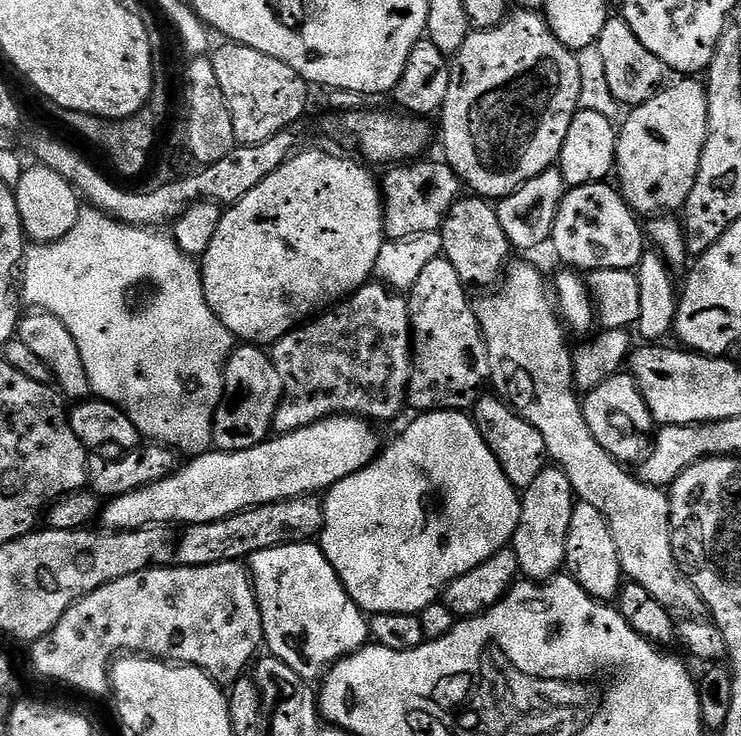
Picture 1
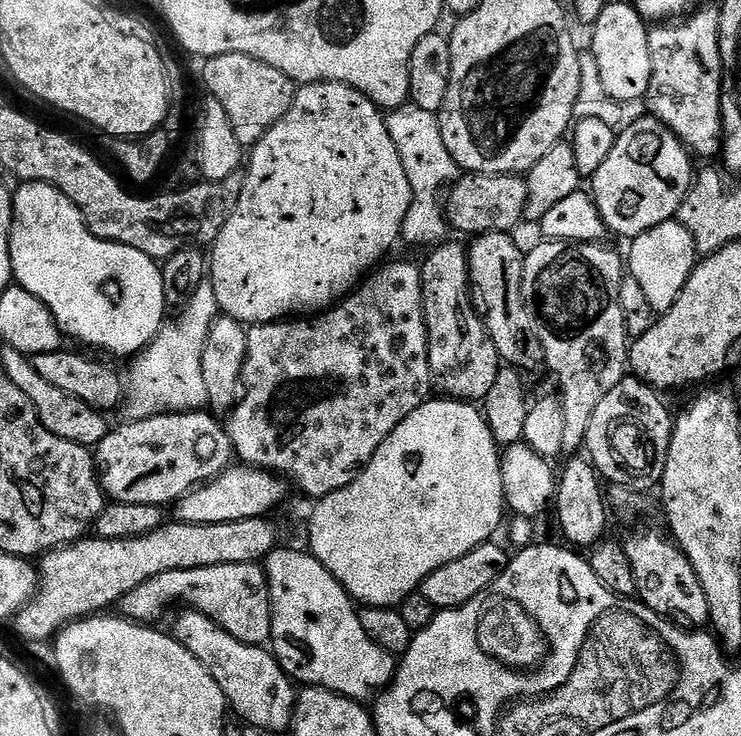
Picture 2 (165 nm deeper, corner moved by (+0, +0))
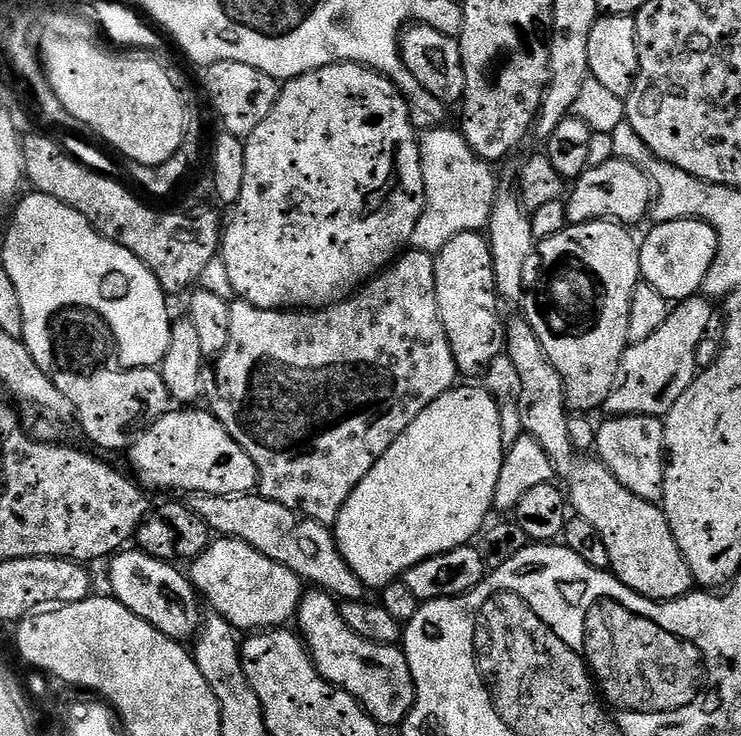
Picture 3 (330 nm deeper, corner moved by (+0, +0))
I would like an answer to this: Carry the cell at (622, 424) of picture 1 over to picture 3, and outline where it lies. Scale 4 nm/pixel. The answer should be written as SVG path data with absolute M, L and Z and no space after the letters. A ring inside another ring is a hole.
M613 416L605 419L605 424L602 423L596 429L596 442L594 445L595 455L598 457L601 464L606 465L610 470L610 474L614 478L618 478L618 482L622 482L622 486L626 486L626 490L630 490L634 494L638 494L638 498L643 500L651 500L653 502L660 502L664 499L664 466L666 463L666 453L664 450L664 421L655 416Z

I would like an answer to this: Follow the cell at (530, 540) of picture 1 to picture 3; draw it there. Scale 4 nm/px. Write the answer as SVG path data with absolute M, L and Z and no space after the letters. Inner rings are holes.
M588 220L584 224L568 224L558 234L539 241L538 260L540 256L540 285L536 288L536 297L528 304L526 319L528 324L538 334L538 342L542 342L542 350L546 350L546 358L558 370L564 383L564 403L576 414L592 414L592 411L603 409L608 395L620 375L620 363L624 357L624 350L628 347L628 327L630 326L630 294L634 294L634 286L641 283L640 274L640 246L637 237L632 237L627 227L617 224L614 220Z

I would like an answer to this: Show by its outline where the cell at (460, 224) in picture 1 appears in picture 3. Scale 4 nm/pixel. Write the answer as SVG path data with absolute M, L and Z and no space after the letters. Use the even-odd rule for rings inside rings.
M527 319L507 321L506 355L510 358L510 362L514 362L514 366L518 366L518 382L522 382L522 390L518 390L518 418L521 429L527 435L533 436L538 446L542 446L542 450L546 450L546 454L556 466L557 477L561 481L568 480L567 503L575 515L581 516L583 520L590 522L590 526L594 526L594 530L598 530L598 538L602 538L602 542L606 545L606 554L610 556L608 568L612 575L647 600L657 602L677 600L688 595L694 588L692 571L690 566L686 566L686 558L682 558L682 550L678 550L678 542L674 542L674 534L670 534L670 526L664 517L663 507L651 500L638 498L638 494L626 490L626 486L622 486L622 482L618 482L618 478L610 474L606 465L601 464L596 458L587 460L589 457L578 454L575 446L570 442L567 421L570 409L564 403L564 383L558 370L554 370L550 358L546 358L546 350L542 350L542 342L538 342L538 334L534 334Z

